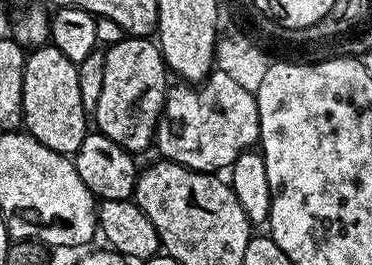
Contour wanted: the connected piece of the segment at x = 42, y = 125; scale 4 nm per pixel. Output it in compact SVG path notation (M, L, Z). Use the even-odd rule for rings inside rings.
M47 43L28 53L26 71L22 75L23 128L31 137L38 139L38 143L50 147L50 151L65 155L74 155L90 131L82 90L78 88L76 67L74 62L66 59L66 55L62 55L62 51L58 51L58 47Z

